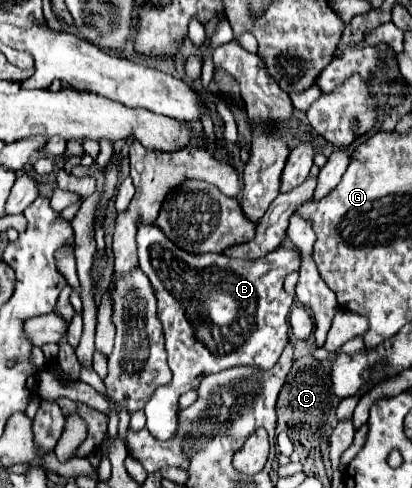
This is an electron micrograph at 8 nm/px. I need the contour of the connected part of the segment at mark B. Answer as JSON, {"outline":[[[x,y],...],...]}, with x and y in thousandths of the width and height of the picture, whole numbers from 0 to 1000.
{"outline":[[[369,459],[335,471],[335,529],[340,549],[364,570],[383,615],[383,652],[398,672],[408,750],[422,766],[417,783],[408,791],[388,791],[350,836],[359,857],[354,881],[364,881],[374,898],[403,906],[403,898],[422,898],[422,881],[432,881],[432,811],[481,795],[495,770],[568,750],[621,750],[631,758],[655,758],[675,742],[684,717],[704,701],[699,639],[709,627],[709,607],[689,598],[684,582],[704,557],[728,549],[728,520],[694,504],[680,504],[626,533],[578,533],[519,516],[461,520],[422,504],[422,496],[413,496],[393,471]]]}

